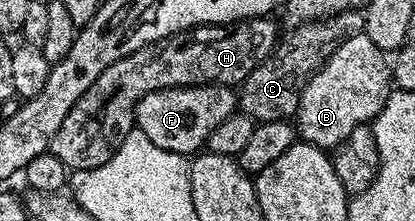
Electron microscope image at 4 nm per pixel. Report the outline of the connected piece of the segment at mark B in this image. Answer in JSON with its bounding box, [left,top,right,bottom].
[297,34,393,149]

